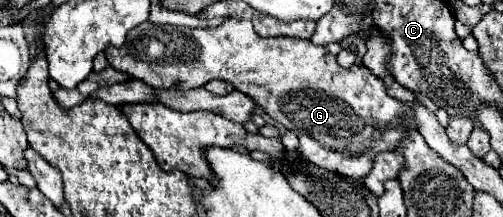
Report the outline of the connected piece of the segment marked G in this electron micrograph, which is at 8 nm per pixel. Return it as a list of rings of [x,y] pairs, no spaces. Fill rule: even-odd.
[[[226,19],[222,25],[206,29],[154,25],[152,21],[146,21],[144,25],[138,25],[136,29],[132,29],[132,33],[128,33],[120,49],[108,45],[104,53],[114,69],[128,73],[134,79],[140,79],[156,89],[168,89],[168,85],[176,83],[180,83],[182,89],[196,89],[214,79],[230,81],[266,115],[270,115],[286,129],[296,131],[300,139],[300,153],[304,159],[354,181],[356,177],[362,179],[364,175],[368,175],[368,171],[372,169],[372,161],[380,151],[394,151],[396,145],[400,145],[406,129],[416,129],[412,109],[388,97],[384,83],[364,65],[352,65],[346,71],[324,47],[294,37],[260,37],[256,35],[250,21]]]

